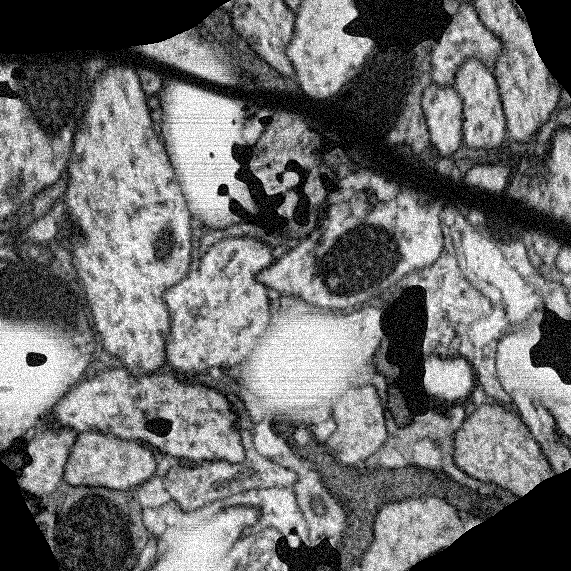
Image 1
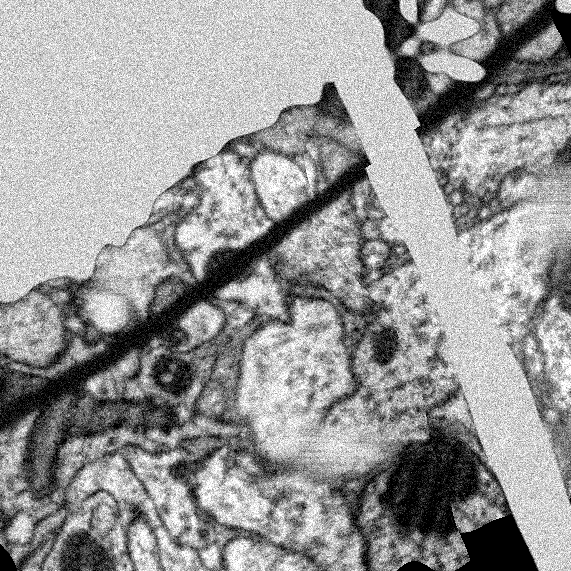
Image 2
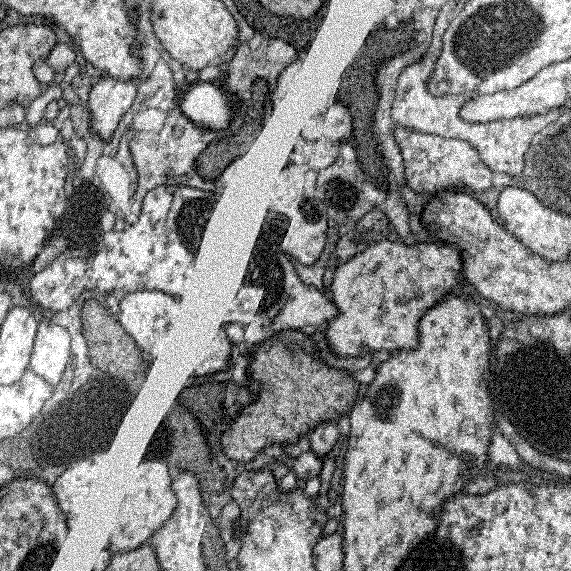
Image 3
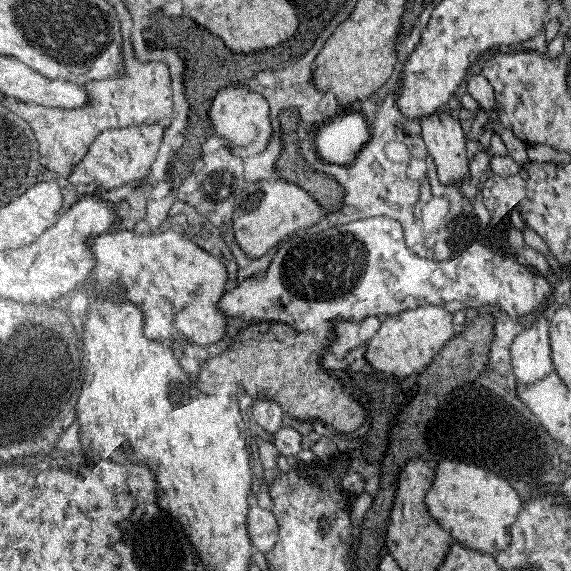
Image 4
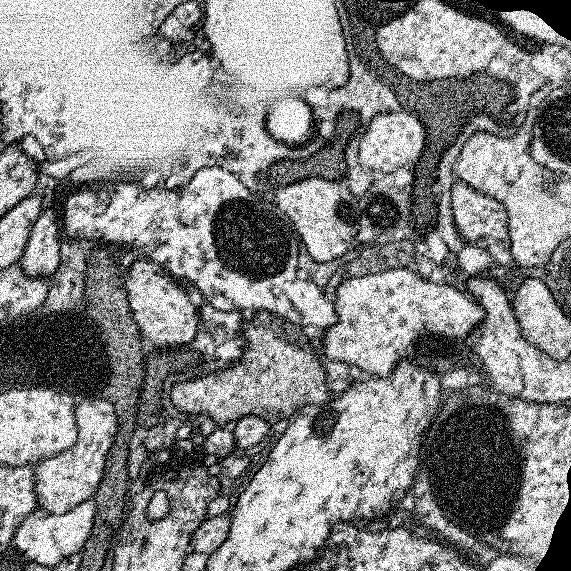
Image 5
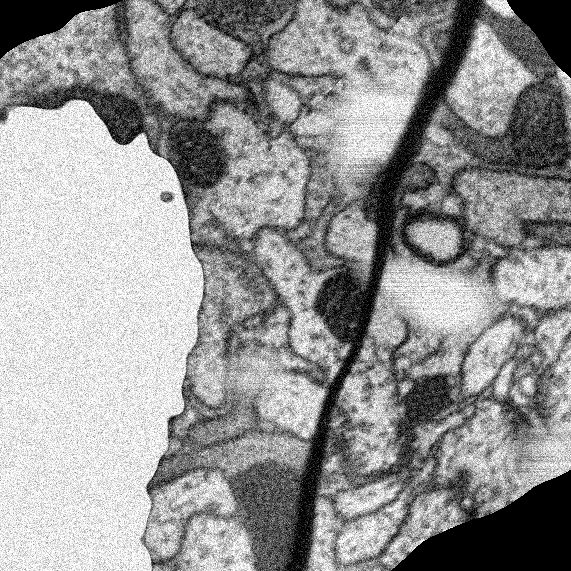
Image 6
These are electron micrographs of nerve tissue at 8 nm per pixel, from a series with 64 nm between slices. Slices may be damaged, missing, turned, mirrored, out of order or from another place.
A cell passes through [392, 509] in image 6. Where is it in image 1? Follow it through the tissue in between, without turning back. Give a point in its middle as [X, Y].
[484, 122]

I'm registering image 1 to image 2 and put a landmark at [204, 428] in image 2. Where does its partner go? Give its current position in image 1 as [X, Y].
[243, 401]

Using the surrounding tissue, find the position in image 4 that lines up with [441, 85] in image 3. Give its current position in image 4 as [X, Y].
[126, 72]

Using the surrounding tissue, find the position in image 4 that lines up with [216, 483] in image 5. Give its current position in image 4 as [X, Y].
[279, 483]

